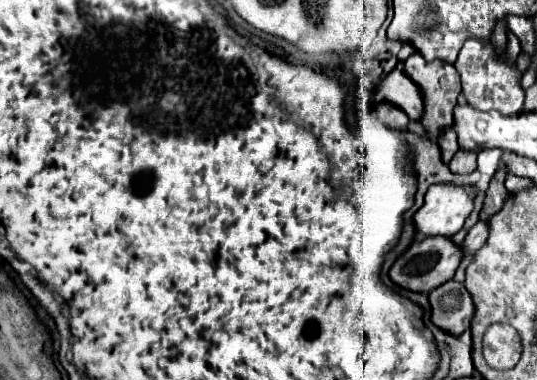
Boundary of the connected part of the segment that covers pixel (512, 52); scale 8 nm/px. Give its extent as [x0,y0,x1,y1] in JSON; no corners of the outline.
[506,33,520,63]

